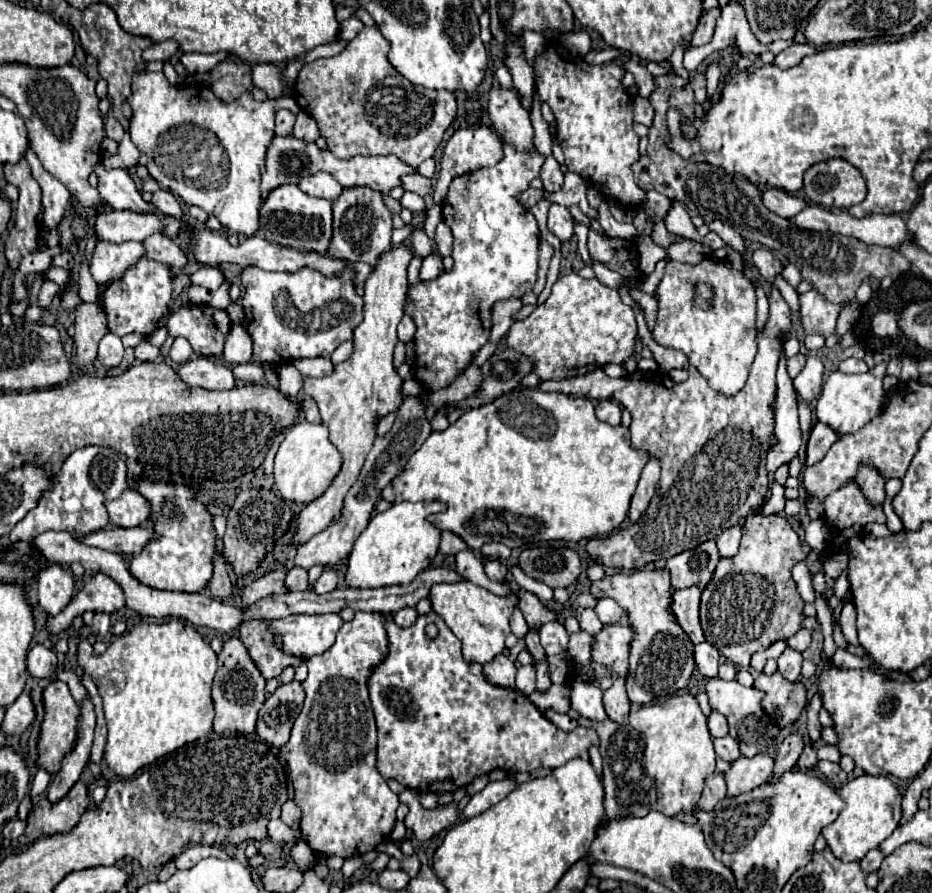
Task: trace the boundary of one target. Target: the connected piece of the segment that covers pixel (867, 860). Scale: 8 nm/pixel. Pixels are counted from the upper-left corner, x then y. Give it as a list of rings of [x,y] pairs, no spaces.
[[[872,849],[862,861],[860,861],[860,867],[862,867],[862,871],[866,873],[866,875],[870,875],[870,873],[874,873],[878,867],[880,867],[880,863],[882,863],[882,853],[880,853],[880,849]]]

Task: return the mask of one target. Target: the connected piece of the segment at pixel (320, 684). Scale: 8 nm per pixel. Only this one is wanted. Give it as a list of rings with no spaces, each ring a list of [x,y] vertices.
[[[358,611],[352,621],[344,623],[336,635],[336,643],[322,655],[308,659],[308,677],[302,683],[306,699],[300,717],[292,727],[290,741],[280,749],[280,757],[288,767],[290,781],[294,785],[294,801],[302,809],[300,829],[306,835],[312,849],[338,857],[354,857],[374,851],[382,841],[390,837],[396,823],[398,795],[390,791],[388,783],[376,771],[376,723],[370,705],[368,679],[370,671],[386,659],[388,635],[386,623],[390,615],[378,615]]]

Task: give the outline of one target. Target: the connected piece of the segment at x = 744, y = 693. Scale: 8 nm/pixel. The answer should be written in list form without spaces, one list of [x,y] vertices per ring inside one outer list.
[[[714,677],[714,679],[706,681],[706,695],[708,695],[710,707],[728,719],[730,735],[734,739],[742,741],[742,755],[744,757],[754,757],[756,753],[762,753],[764,749],[768,749],[772,739],[776,739],[778,729],[772,725],[772,721],[768,719],[768,715],[760,707],[760,701],[764,697],[762,691],[758,691],[754,687],[750,687],[750,689],[742,687],[738,681],[724,681],[720,677]]]

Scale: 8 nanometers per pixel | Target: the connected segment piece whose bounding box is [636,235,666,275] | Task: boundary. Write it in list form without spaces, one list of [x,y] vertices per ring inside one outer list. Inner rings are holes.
[[[638,235],[636,241],[638,241],[638,251],[642,253],[642,257],[640,257],[640,271],[642,271],[642,275],[650,275],[654,271],[654,265],[660,259],[664,259],[666,253],[664,253],[662,247],[654,245],[648,235]]]

